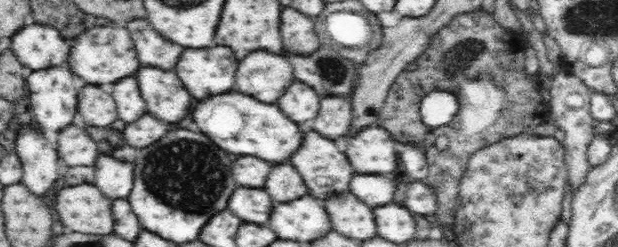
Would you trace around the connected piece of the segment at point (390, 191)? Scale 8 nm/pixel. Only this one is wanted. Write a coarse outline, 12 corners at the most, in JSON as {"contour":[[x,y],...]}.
{"contour":[[357,174],[350,190],[372,208],[394,203],[398,174]]}

